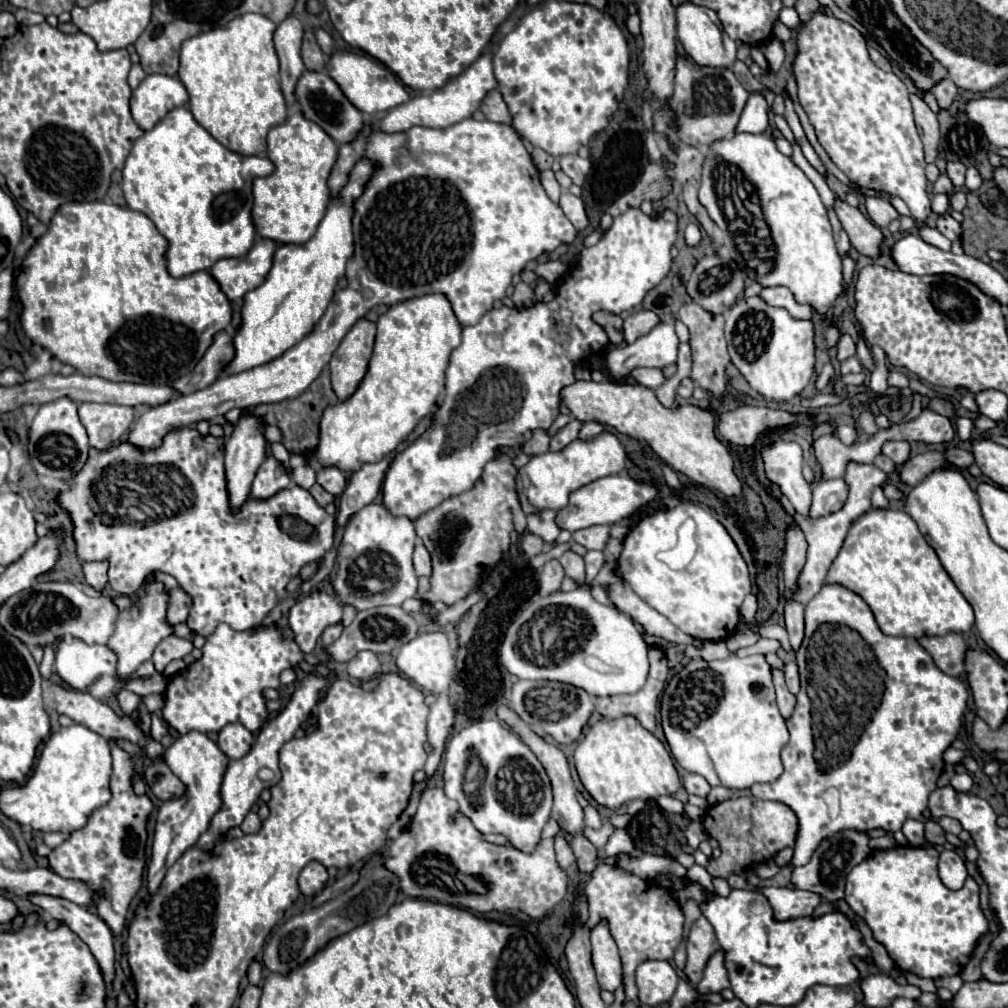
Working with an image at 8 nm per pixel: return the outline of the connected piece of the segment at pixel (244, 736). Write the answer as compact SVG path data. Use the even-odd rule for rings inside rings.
M239 723L233 725L225 725L219 731L219 747L221 751L229 757L229 759L241 759L249 753L251 745L253 745L253 733L249 729L245 729Z

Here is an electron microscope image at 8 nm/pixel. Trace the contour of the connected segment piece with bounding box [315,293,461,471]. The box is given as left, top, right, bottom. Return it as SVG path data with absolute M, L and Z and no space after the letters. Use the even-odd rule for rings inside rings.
M425 295L415 297L397 305L391 305L387 313L377 319L377 339L373 357L369 361L367 375L363 377L355 395L347 401L327 407L321 419L321 435L315 451L315 459L323 465L335 465L341 471L357 471L363 463L377 463L387 453L391 453L431 411L445 385L445 369L449 363L449 353L461 343L461 325L453 315L453 307L445 295Z

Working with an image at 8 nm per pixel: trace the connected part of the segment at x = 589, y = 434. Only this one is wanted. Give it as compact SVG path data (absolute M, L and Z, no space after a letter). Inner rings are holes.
M583 423L583 429L579 431L579 439L581 441L585 441L585 439L593 439L593 437L597 437L599 433L603 431L603 425L601 423Z

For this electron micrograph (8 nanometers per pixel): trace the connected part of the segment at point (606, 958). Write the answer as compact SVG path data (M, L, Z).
M605 921L597 923L591 929L591 947L593 947L593 967L601 989L615 991L623 981L623 967L615 939L609 935L609 925Z

